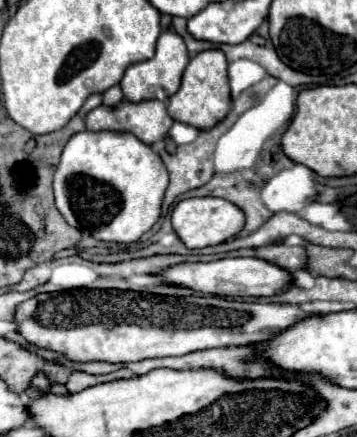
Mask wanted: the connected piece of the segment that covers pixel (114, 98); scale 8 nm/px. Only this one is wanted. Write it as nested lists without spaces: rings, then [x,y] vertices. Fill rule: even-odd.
[[[118,85],[110,87],[110,89],[102,95],[102,103],[104,103],[106,107],[114,107],[114,105],[118,105],[120,101],[122,101],[122,91],[120,91]]]

